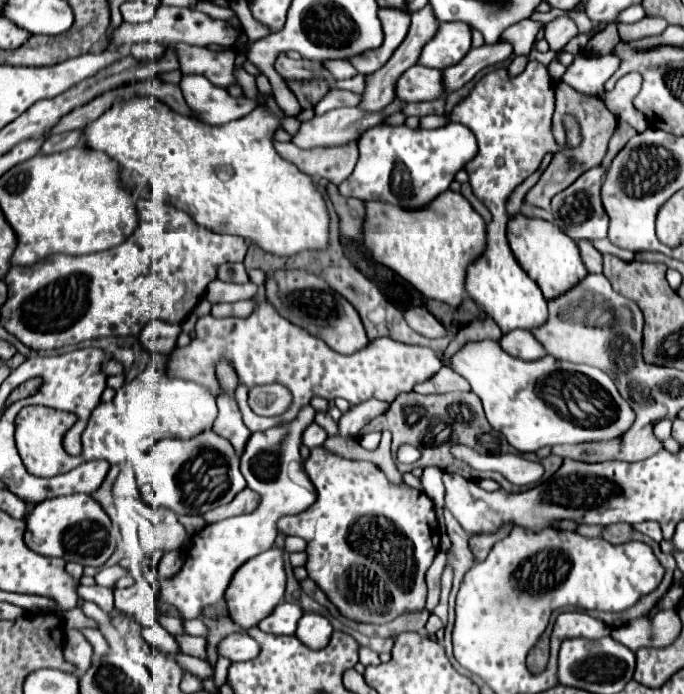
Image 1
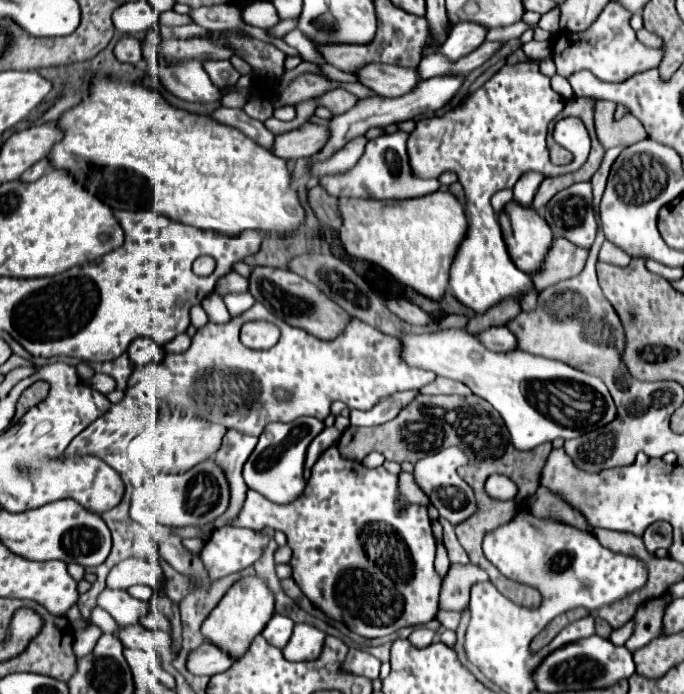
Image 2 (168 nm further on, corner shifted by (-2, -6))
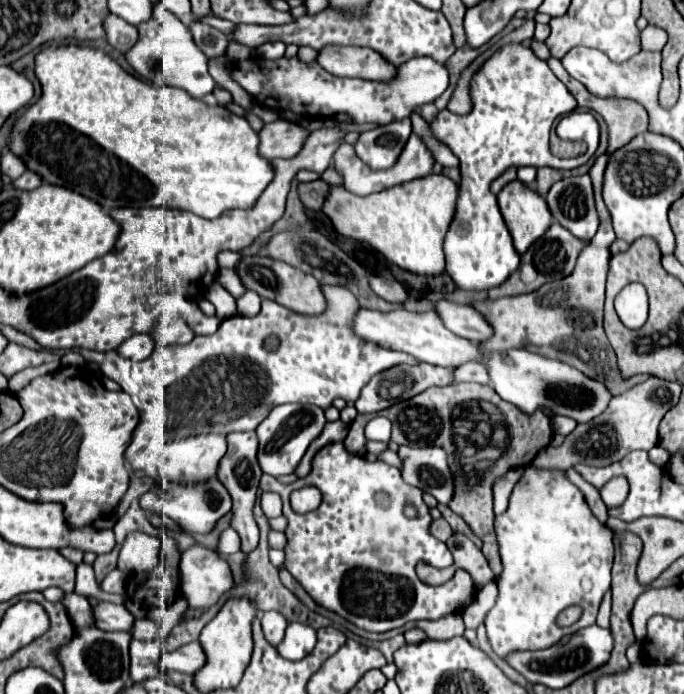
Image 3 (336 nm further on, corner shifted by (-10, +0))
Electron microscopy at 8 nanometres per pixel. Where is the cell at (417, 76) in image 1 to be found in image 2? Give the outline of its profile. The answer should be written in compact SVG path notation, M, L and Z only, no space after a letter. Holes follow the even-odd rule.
M364 64L356 72L358 82L384 98L398 98L410 92L418 82L416 68L400 68L392 64Z

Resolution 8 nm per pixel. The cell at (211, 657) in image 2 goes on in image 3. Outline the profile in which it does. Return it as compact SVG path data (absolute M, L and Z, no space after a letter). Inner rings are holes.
M192 642L188 646L182 646L176 652L168 652L162 654L160 658L160 672L166 670L180 670L186 674L196 674L196 670L200 670L204 666L206 654L200 646L200 642Z

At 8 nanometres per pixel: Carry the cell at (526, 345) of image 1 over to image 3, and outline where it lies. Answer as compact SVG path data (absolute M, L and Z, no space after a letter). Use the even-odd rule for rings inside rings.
M440 300L436 304L436 312L442 318L444 326L460 338L468 338L472 342L484 342L492 338L492 324L472 306Z

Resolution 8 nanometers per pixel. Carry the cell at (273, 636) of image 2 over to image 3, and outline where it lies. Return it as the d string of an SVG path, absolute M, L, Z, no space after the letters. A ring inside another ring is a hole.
M270 610L262 614L262 630L268 642L272 642L272 646L278 646L284 640L284 632L288 628L288 618L284 618L284 614Z

